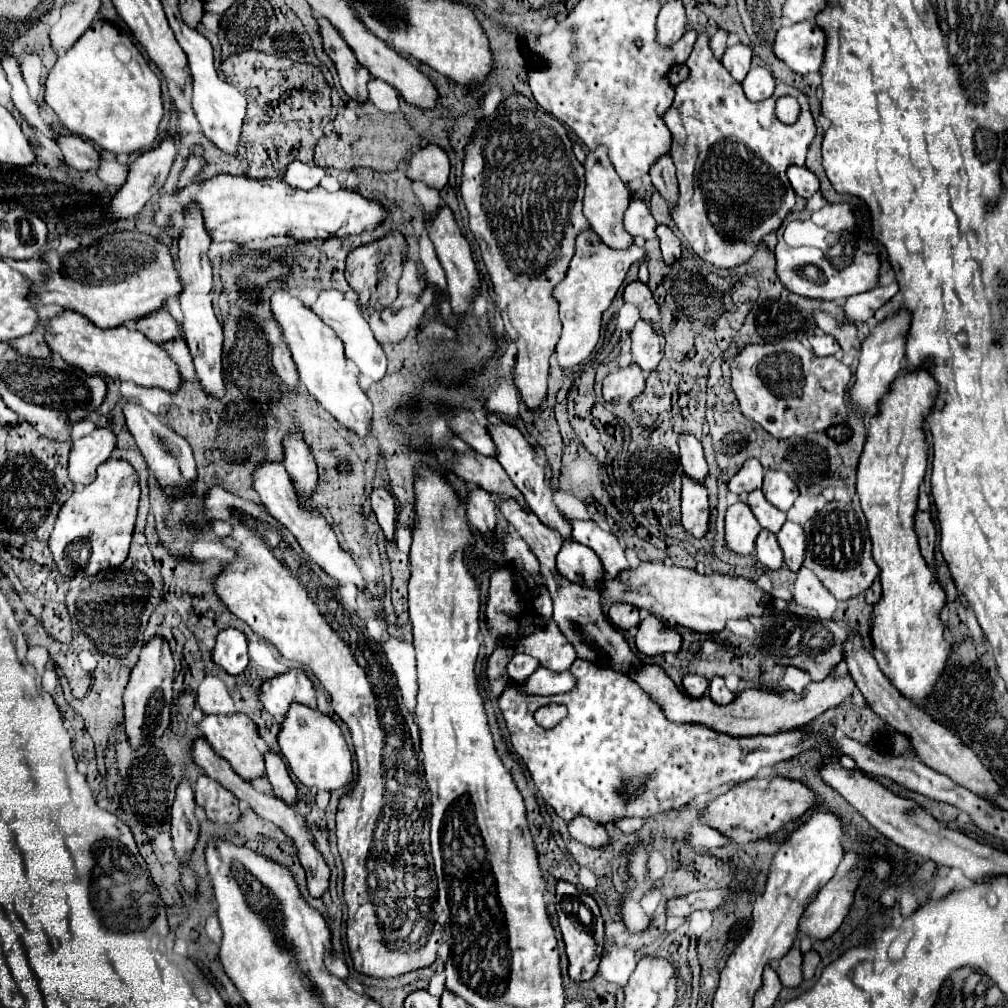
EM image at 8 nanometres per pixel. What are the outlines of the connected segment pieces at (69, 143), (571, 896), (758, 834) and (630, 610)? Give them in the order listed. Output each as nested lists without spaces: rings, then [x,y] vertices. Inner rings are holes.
[[[57,136],[57,146],[63,152],[65,166],[73,170],[95,170],[99,166],[97,150],[79,136]]]
[[[559,880],[555,890],[555,908],[569,958],[569,976],[571,980],[579,980],[579,982],[591,980],[591,976],[595,976],[597,972],[599,958],[603,952],[603,918],[599,914],[599,906],[593,900],[593,896],[579,892],[575,884]]]
[[[751,778],[743,784],[733,786],[729,792],[717,796],[709,808],[703,812],[703,822],[721,834],[729,836],[733,842],[747,844],[749,840],[765,840],[773,838],[787,824],[797,822],[811,810],[819,810],[821,798],[817,792],[807,788],[805,784],[789,778]]]
[[[613,604],[609,608],[609,620],[621,630],[629,630],[639,624],[639,610],[635,610],[631,604]]]

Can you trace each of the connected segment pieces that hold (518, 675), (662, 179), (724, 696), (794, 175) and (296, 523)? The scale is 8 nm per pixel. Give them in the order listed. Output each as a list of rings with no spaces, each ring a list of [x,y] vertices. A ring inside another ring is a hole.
[[[515,654],[509,662],[507,662],[507,676],[511,678],[511,680],[525,680],[527,676],[531,676],[531,672],[537,668],[539,664],[537,664],[537,660],[535,658],[531,658],[531,656],[525,656],[525,654]]]
[[[663,154],[657,158],[657,162],[649,170],[653,186],[661,192],[661,196],[669,202],[675,204],[675,164],[671,160],[671,154]]]
[[[715,676],[715,678],[709,682],[709,696],[711,696],[711,700],[717,702],[717,704],[729,704],[729,702],[735,698],[735,694],[725,688],[723,678],[719,678],[719,676]]]
[[[791,166],[787,170],[787,176],[791,180],[791,186],[793,186],[795,194],[799,194],[801,198],[811,198],[819,190],[817,176],[803,166]]]
[[[261,462],[255,470],[253,470],[253,490],[259,494],[263,506],[267,508],[267,512],[277,520],[281,522],[295,538],[297,542],[301,544],[301,548],[305,550],[305,554],[315,560],[329,576],[333,576],[339,584],[355,584],[357,588],[365,588],[365,580],[361,576],[361,572],[357,570],[351,554],[343,552],[339,542],[337,542],[337,536],[333,532],[333,528],[327,524],[327,520],[313,508],[313,510],[305,510],[297,496],[295,496],[295,490],[291,486],[291,478],[287,476],[285,468],[279,464],[279,462]]]

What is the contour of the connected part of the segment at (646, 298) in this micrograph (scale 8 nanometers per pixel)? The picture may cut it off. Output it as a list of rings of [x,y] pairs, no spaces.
[[[635,280],[635,282],[627,284],[625,292],[623,292],[623,300],[635,304],[639,308],[643,320],[657,322],[655,330],[661,332],[661,326],[659,326],[659,306],[657,306],[657,302],[655,302],[655,298],[653,298],[653,294],[651,294],[647,284],[643,284],[641,280]]]

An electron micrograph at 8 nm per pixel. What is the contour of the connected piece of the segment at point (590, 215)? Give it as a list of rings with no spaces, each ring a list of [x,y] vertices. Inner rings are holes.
[[[597,146],[595,150],[591,150],[587,154],[585,160],[585,200],[583,200],[583,214],[589,220],[591,228],[599,234],[599,238],[605,244],[611,244],[611,248],[625,248],[633,242],[631,234],[625,232],[623,228],[623,212],[627,210],[629,204],[629,188],[623,184],[623,180],[617,176],[609,156],[607,156],[607,148],[605,146]]]

